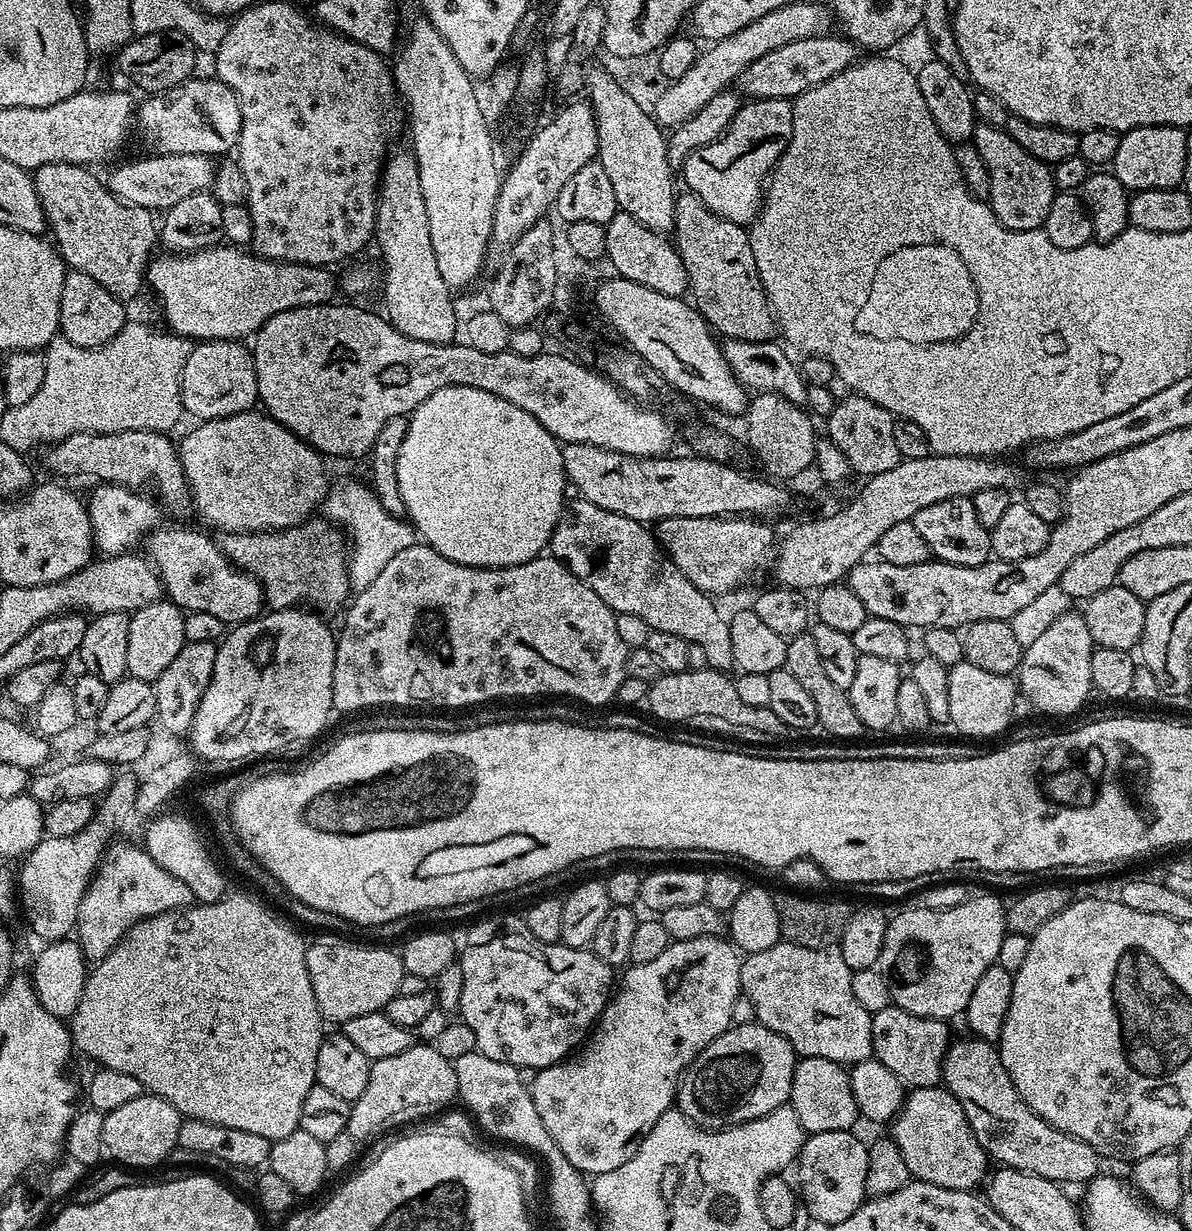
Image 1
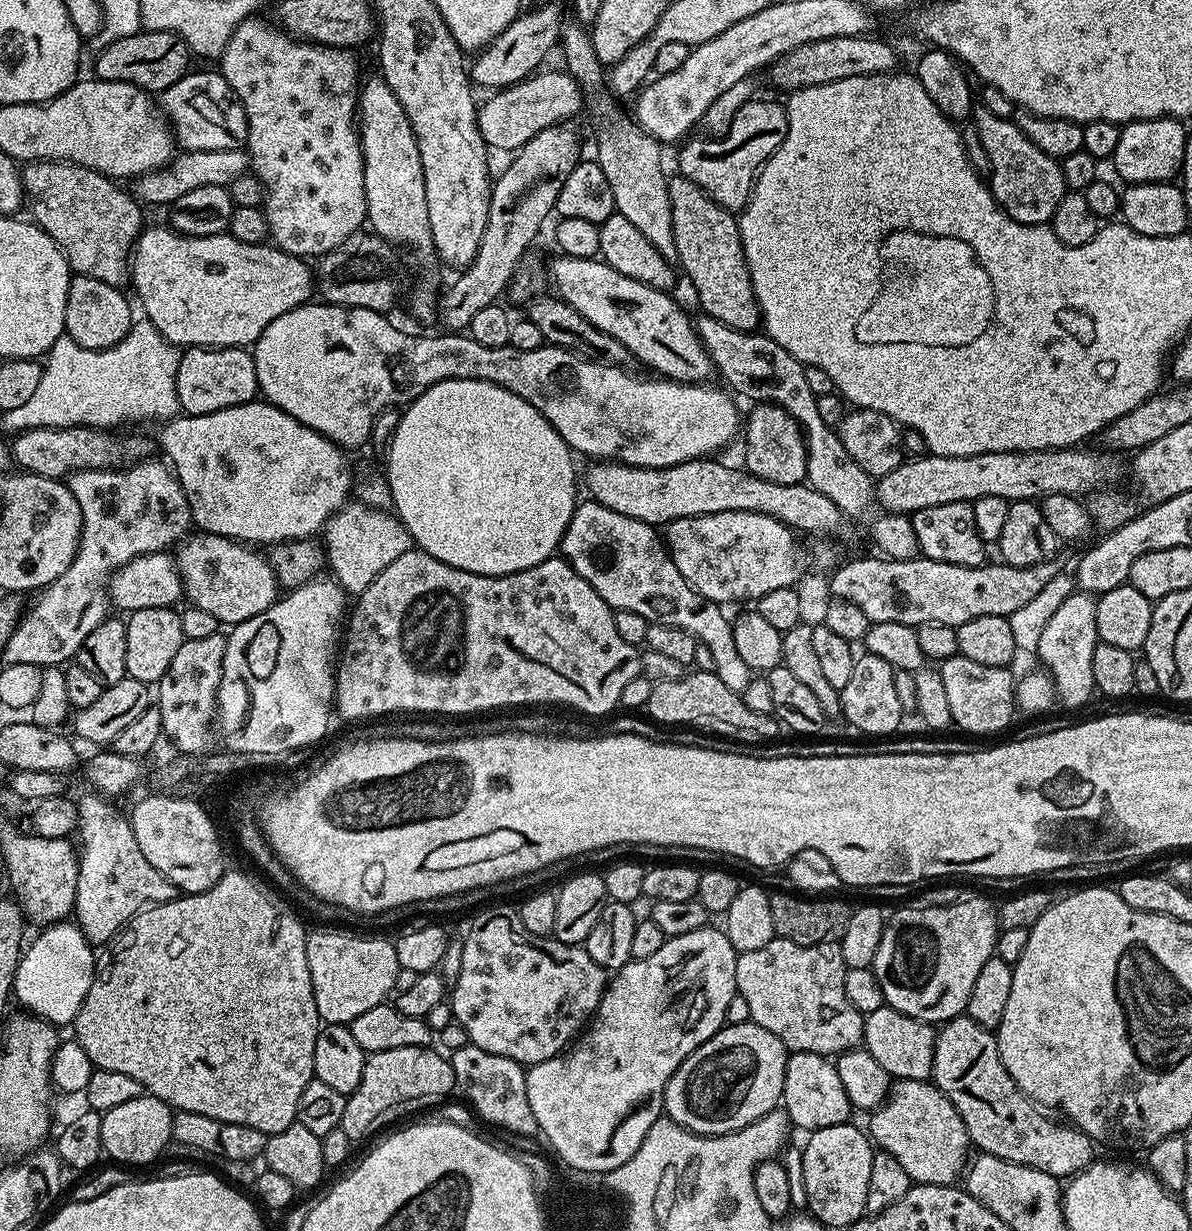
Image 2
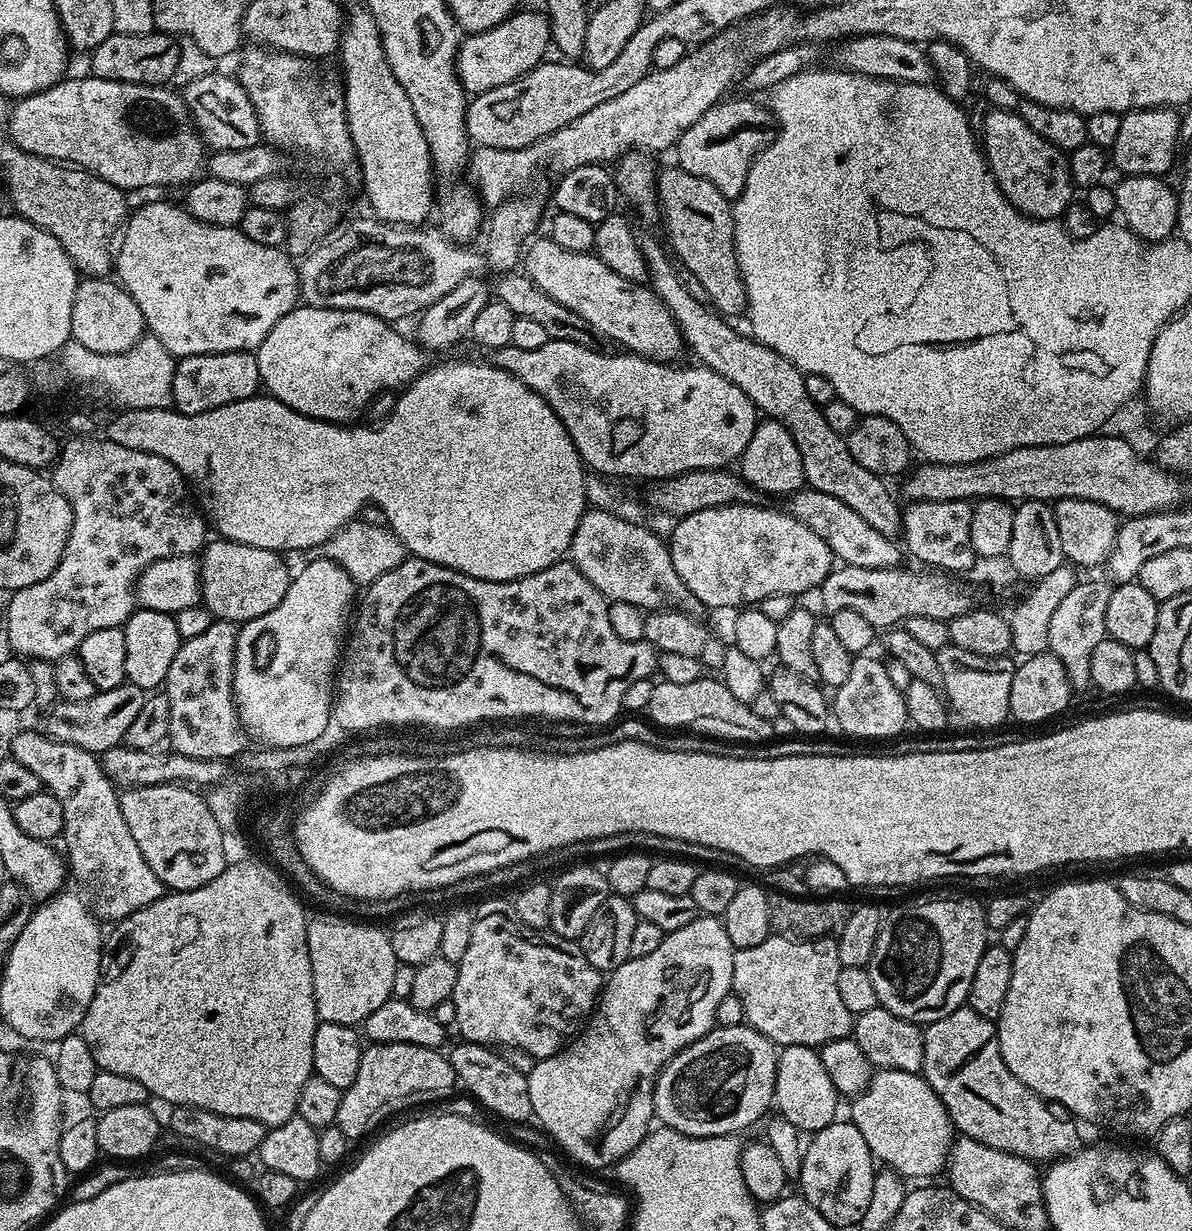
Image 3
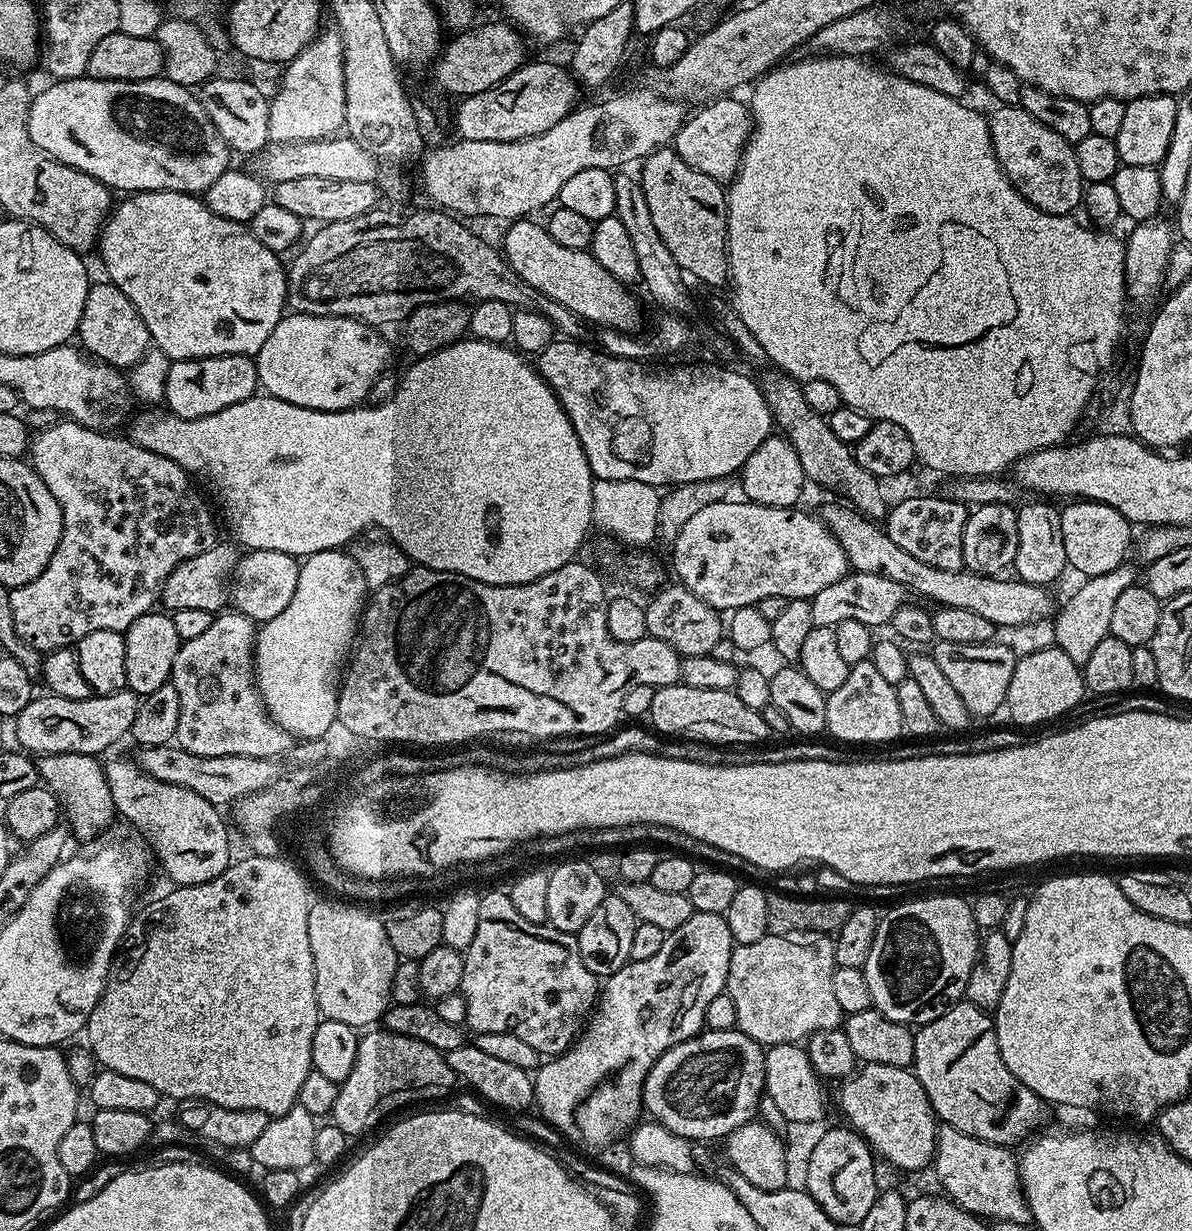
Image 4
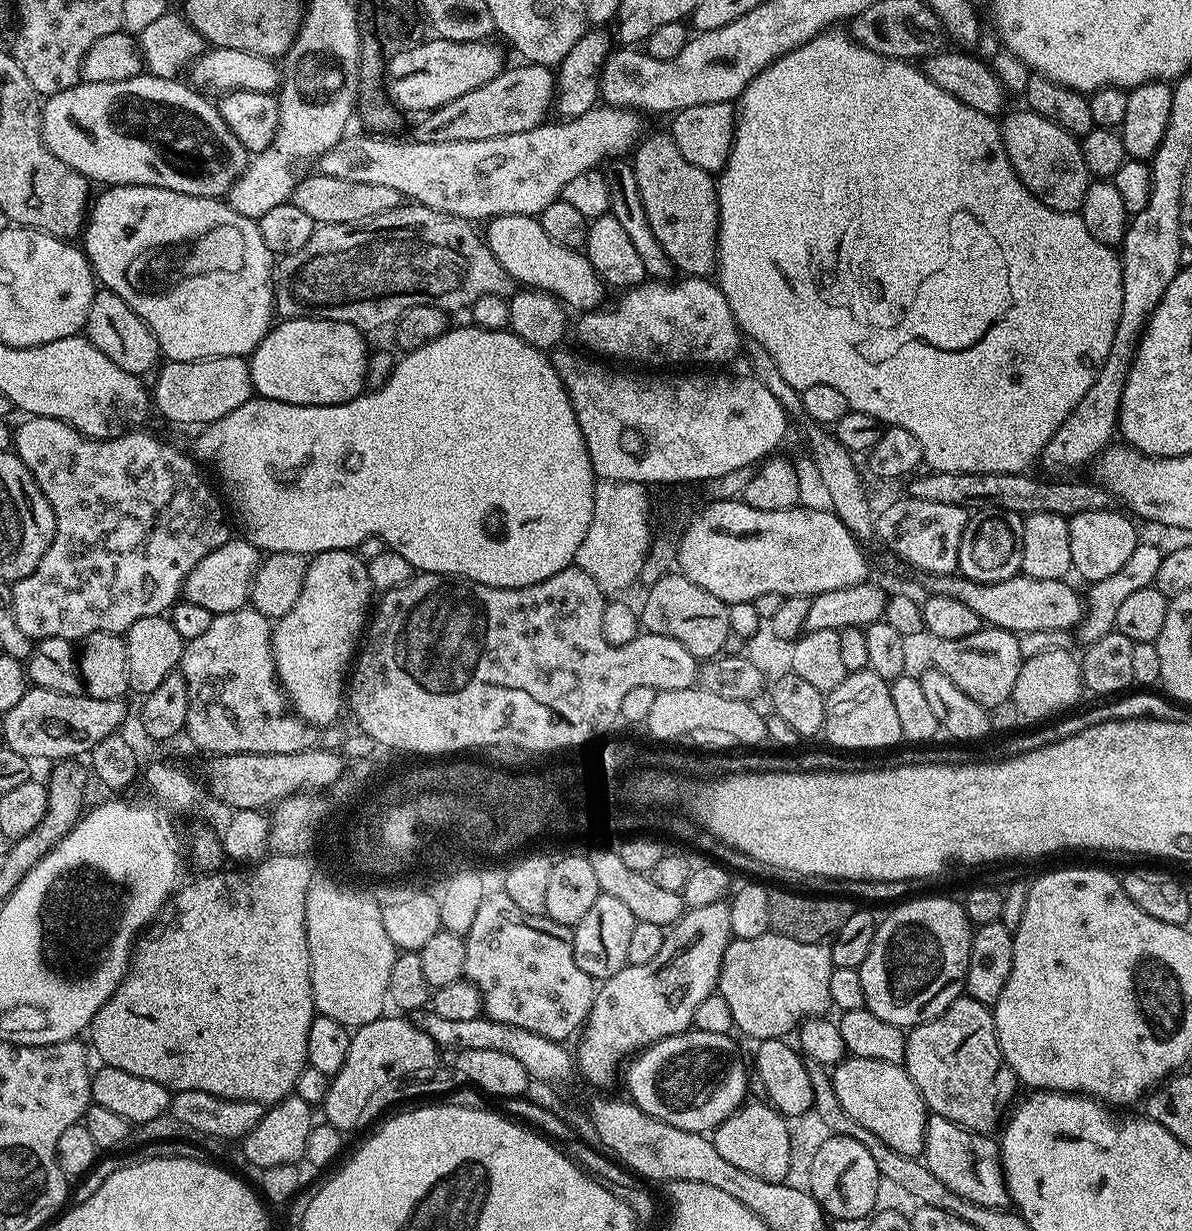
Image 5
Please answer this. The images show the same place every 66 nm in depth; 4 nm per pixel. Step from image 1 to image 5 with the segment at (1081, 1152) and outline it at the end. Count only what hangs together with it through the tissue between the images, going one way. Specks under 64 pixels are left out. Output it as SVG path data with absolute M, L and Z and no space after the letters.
M965 994L938 1018L925 1024L917 1024L907 1033L907 1038L902 1067L910 1074L914 1086L918 1086L925 1104L928 1105L929 1113L946 1118L955 1124L961 1124L970 1132L995 1133L1001 1127L1013 1103L1012 1095L1015 1094L1016 1088L1018 1089L1018 1081L1000 1049L993 1009Z

